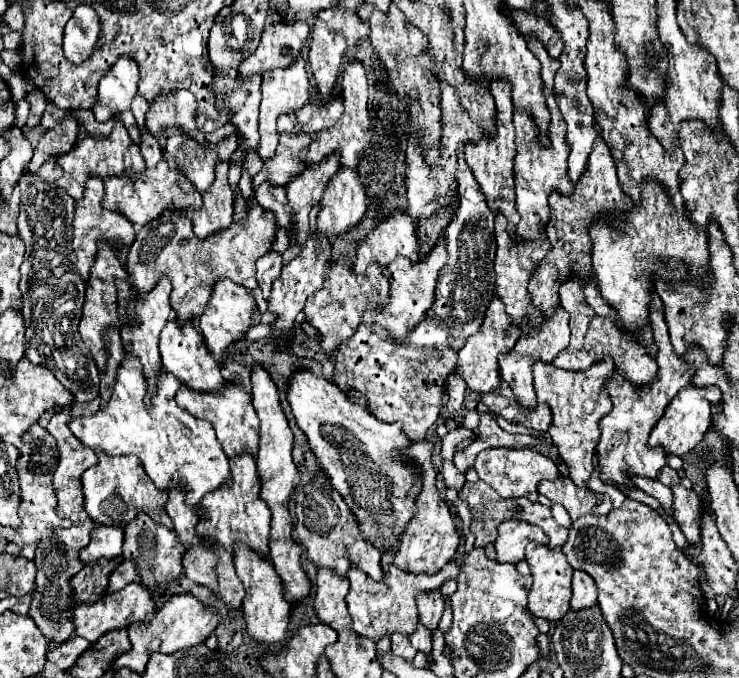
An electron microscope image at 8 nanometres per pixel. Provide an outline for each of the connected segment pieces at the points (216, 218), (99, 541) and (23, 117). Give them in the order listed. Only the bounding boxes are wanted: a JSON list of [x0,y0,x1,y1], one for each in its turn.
[[191,162,233,238],[79,526,123,566],[14,99,30,128]]

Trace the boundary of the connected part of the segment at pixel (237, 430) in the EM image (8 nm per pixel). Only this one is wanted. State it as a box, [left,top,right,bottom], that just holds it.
[175,384,259,458]

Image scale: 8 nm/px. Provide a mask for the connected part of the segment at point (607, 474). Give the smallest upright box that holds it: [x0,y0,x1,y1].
[595,296,695,488]

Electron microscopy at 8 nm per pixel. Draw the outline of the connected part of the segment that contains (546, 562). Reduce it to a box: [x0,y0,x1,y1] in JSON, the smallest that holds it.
[525,544,573,622]

